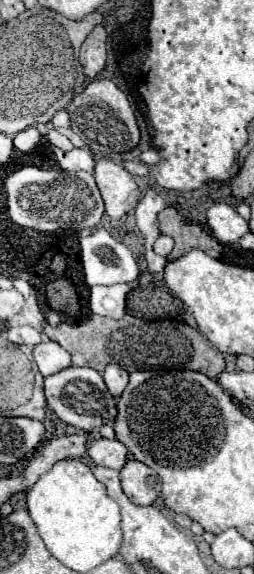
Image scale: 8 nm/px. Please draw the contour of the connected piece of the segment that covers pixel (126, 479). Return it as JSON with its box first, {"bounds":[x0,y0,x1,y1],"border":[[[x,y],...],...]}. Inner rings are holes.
{"bounds":[120,460,160,506],"border":[[[128,460],[120,470],[122,490],[136,506],[152,506],[160,496],[160,478],[158,474],[138,460]]]}

